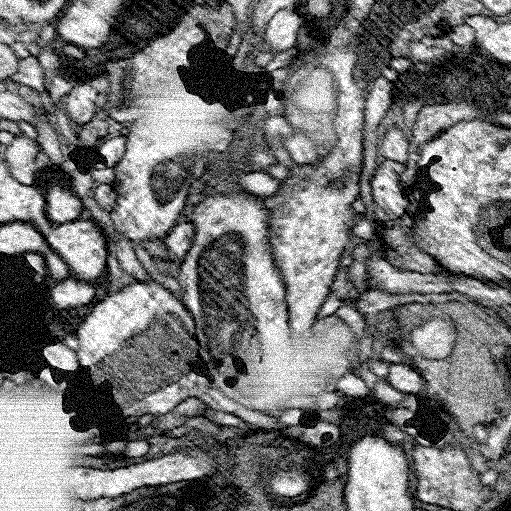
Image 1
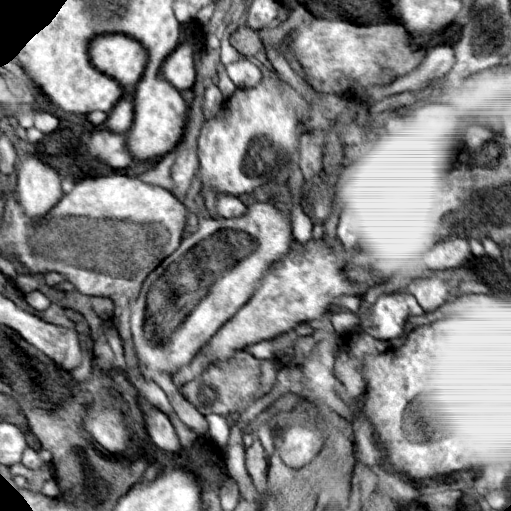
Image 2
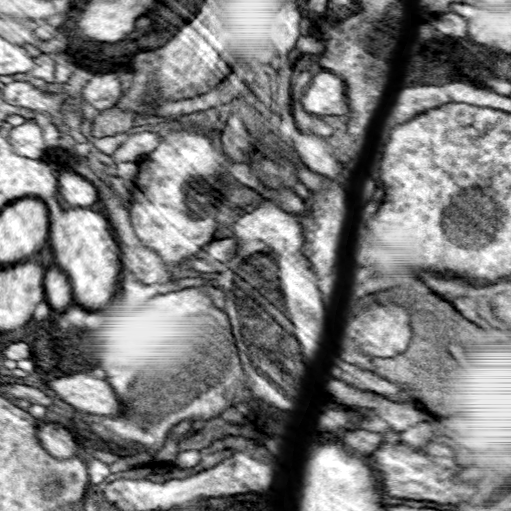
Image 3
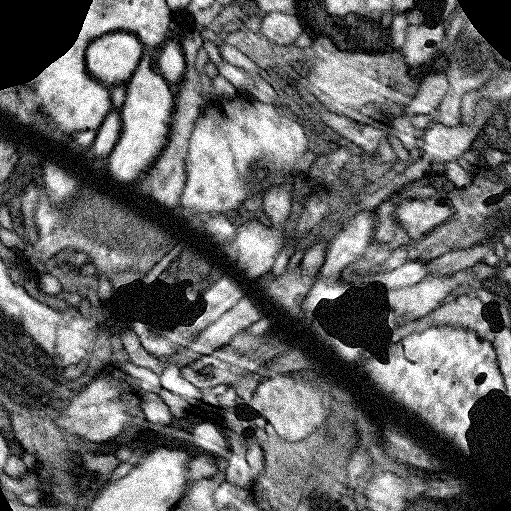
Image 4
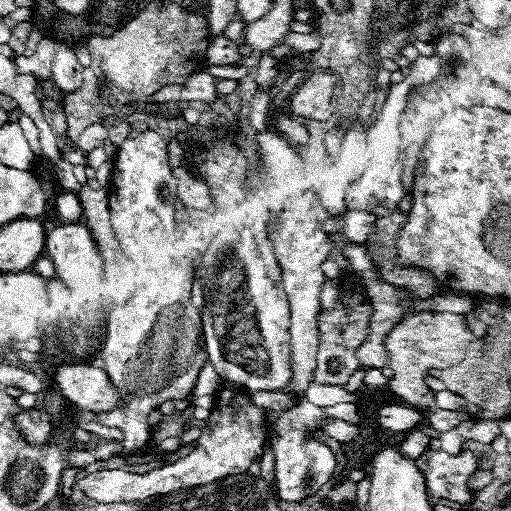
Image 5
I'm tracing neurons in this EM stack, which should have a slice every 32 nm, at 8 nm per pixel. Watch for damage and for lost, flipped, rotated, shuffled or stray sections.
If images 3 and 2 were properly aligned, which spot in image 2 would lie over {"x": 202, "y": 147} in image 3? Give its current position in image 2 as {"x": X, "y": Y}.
{"x": 285, "y": 124}

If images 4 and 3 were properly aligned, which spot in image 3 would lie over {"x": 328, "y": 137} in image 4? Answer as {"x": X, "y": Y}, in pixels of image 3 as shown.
{"x": 214, "y": 116}

